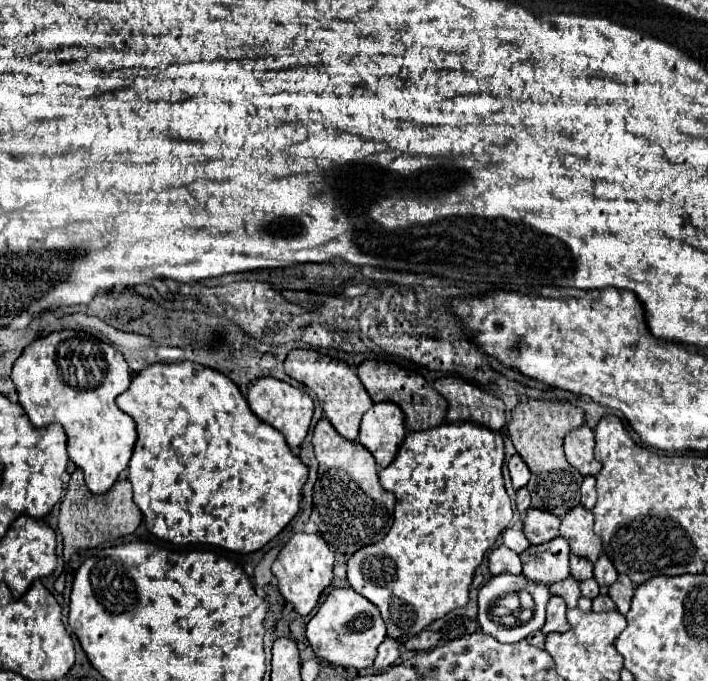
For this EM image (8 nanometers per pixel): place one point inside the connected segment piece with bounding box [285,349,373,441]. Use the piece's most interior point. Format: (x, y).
(344, 400)

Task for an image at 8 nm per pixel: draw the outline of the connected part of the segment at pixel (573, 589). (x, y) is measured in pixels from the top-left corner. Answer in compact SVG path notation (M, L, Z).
M567 577L563 581L557 581L549 587L549 591L553 595L559 595L565 599L567 603L567 609L575 609L577 607L577 601L581 597L581 591L579 591L579 583L573 579L573 577Z

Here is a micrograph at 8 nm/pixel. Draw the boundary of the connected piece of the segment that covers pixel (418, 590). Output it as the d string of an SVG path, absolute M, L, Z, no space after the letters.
M459 421L441 423L427 431L409 431L395 461L389 467L379 469L383 489L397 497L395 521L383 541L367 545L351 555L347 561L347 579L359 595L381 611L389 637L407 641L431 621L441 619L455 607L467 605L473 571L513 517L511 499L503 485L503 463L505 447L503 437L497 431L471 421Z

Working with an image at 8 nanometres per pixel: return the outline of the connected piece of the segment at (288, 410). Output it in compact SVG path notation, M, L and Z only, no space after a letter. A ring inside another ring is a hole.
M263 377L257 383L253 383L253 387L249 389L247 401L249 401L251 411L261 421L265 421L267 425L275 427L277 431L281 431L285 435L285 439L293 451L299 449L299 445L307 437L311 417L313 417L313 399L303 389L297 389L285 381L275 379L275 377Z

